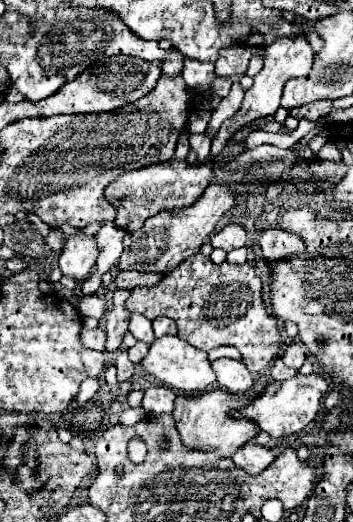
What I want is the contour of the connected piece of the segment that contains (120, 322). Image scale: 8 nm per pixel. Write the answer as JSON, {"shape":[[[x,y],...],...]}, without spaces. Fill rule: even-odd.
{"shape":[[[116,289],[112,293],[113,309],[107,313],[107,351],[119,349],[125,333],[129,331],[129,311],[125,309],[125,301],[132,290]]]}

